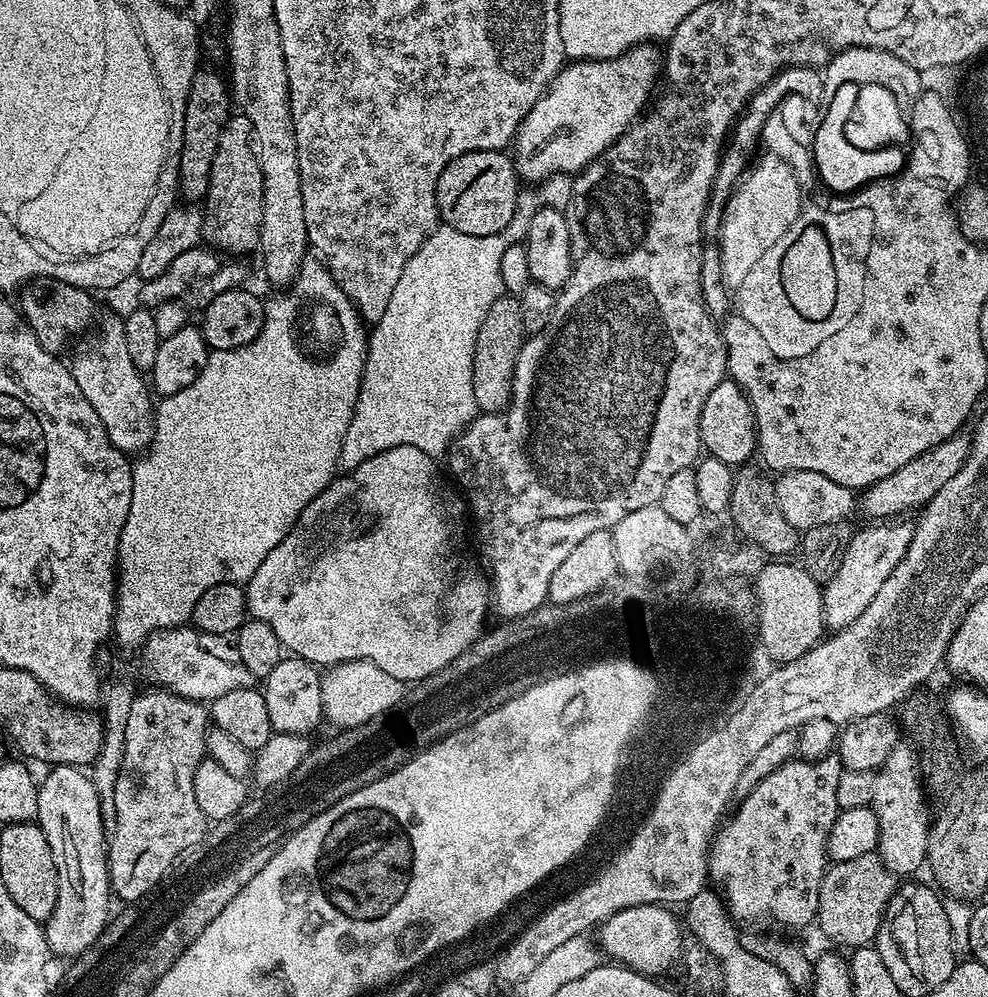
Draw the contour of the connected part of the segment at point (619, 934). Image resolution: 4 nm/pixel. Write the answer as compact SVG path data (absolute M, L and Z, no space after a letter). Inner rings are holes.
M646 904L615 913L598 928L598 944L603 955L626 968L641 972L643 976L663 977L663 972L670 971L684 952L684 928L672 912L675 911L668 906ZM631 916L644 916L644 920L636 920L624 928L623 920L628 920Z

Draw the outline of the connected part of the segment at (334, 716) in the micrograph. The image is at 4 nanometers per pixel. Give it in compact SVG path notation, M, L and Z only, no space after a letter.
M347 660L345 664L331 665L321 675L320 686L324 720L337 724L335 727L340 730L365 724L376 716L393 711L406 691L401 680L386 674L386 670L374 666L370 660Z

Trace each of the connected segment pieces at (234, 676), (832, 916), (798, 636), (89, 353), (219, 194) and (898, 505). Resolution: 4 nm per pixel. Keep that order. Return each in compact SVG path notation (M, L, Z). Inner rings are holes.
M181 626L178 628L166 628L163 632L156 632L154 635L149 636L144 642L142 649L142 655L144 655L144 672L153 680L153 685L159 686L165 692L173 692L178 694L182 698L190 698L191 700L198 700L201 702L211 702L222 698L222 694L230 694L230 690L238 690L239 688L250 688L253 687L254 677L250 674L250 670L246 670L246 665L242 663L242 658L238 658L238 650L236 649L235 643L231 639L223 636L215 636L209 632L202 632L195 626Z
M876 852L862 854L862 858L850 858L846 862L835 862L822 878L815 923L820 924L825 938L841 944L836 945L841 949L869 947L875 941L884 911L897 887L897 877L893 876Z
M768 562L754 579L754 609L759 624L759 643L779 659L780 663L791 659L802 658L814 645L819 644L825 635L824 595L821 585L799 563Z
M103 316L99 317L91 331L75 341L76 353L70 359L72 377L78 390L82 390L86 402L94 406L94 414L102 418L102 426L113 446L125 454L140 454L151 445L154 438L154 396L141 369L136 368L134 362L130 362L124 316Z
M239 114L229 115L224 123L222 134L218 138L218 148L214 154L214 162L210 166L208 192L202 199L204 231L202 240L207 247L221 254L240 254L236 252L257 251L260 243L260 227L262 226L262 170L258 166L258 158L252 149L252 127L250 118Z
M968 430L955 432L950 438L946 438L946 442L906 462L902 470L894 470L890 478L882 478L878 483L863 489L861 496L864 497L861 500L859 497L859 507L860 504L864 507L868 518L900 518L908 514L911 508L923 509L924 505L930 502L930 498L934 498L934 494L938 494L938 490L942 490L942 486L946 486L946 482L950 482L950 478L954 478L958 470L962 470L971 449L972 432Z

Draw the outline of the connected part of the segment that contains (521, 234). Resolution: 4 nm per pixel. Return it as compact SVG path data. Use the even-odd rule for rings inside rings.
M556 172L548 176L537 187L540 188L537 192L528 192L528 190L521 191L514 218L510 218L508 225L498 234L490 234L489 236L462 234L462 230L454 230L449 224L441 223L428 235L426 242L422 242L422 246L418 246L416 253L406 262L406 266L402 270L402 278L398 278L398 283L394 285L394 294L390 294L390 303L386 305L386 311L383 312L380 320L375 321L368 338L368 353L366 354L366 362L364 363L364 373L360 375L360 393L356 399L356 408L352 411L352 421L346 430L344 441L340 447L339 467L345 473L354 471L359 464L366 462L366 458L370 458L379 452L390 450L394 446L418 446L418 450L422 450L430 457L443 457L448 449L452 447L453 440L467 428L471 420L476 419L478 409L474 402L474 378L472 377L474 342L478 338L478 326L482 326L482 318L486 318L486 310L490 310L490 306L494 306L494 302L498 302L498 298L505 295L506 292L506 288L504 288L504 268L500 263L503 262L504 255L507 254L508 247L511 244L518 243L517 245L519 245L527 237L530 218L537 210L548 207L562 210L567 206L570 202L573 182L574 178L571 173Z

